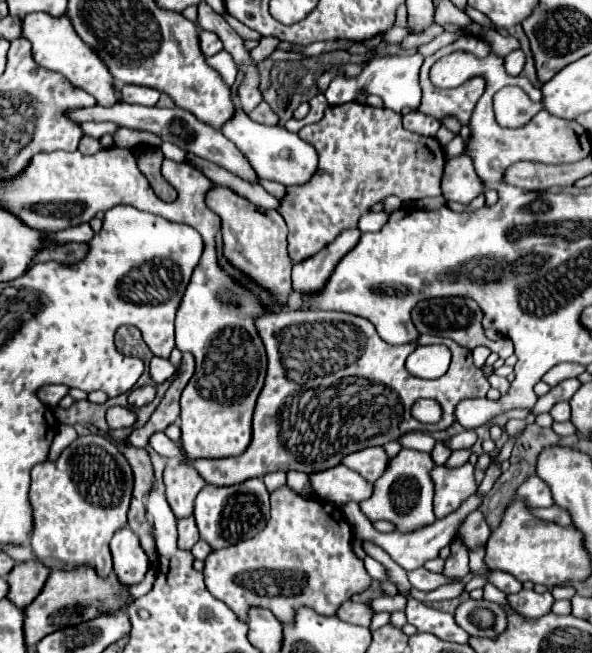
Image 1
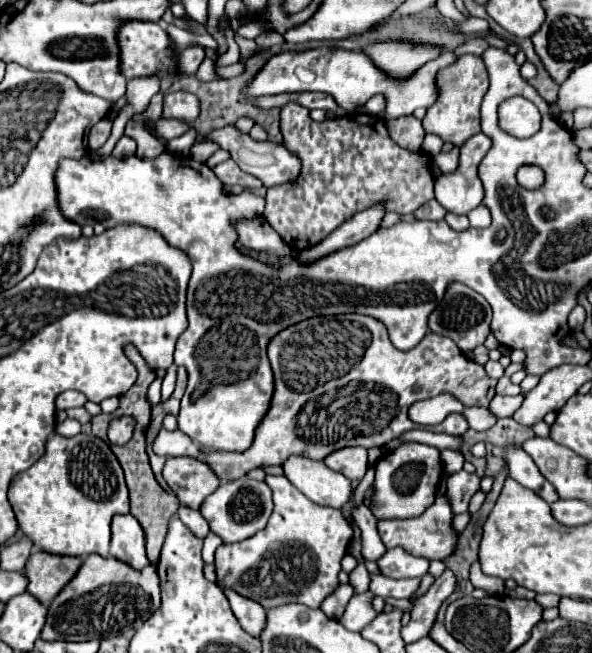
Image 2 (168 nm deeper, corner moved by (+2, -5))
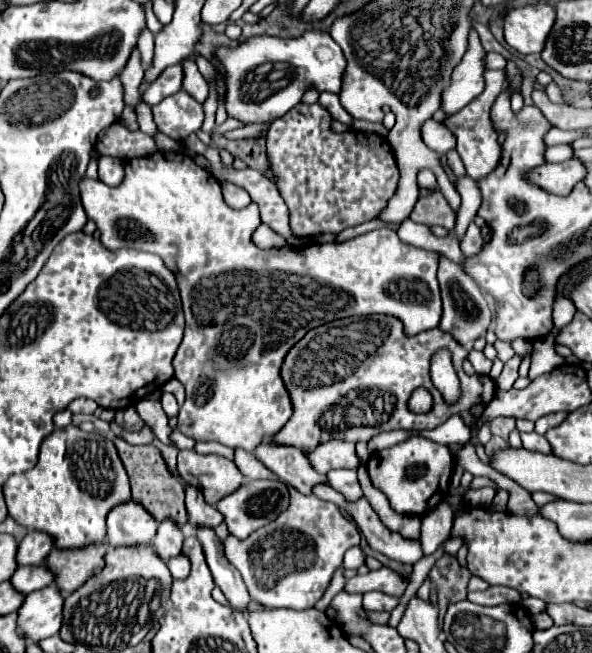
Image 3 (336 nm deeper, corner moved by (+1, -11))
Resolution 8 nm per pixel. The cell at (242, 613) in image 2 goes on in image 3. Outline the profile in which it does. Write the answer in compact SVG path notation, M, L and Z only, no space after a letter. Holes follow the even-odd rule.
M201 527L197 531L197 539L203 543L203 551L207 557L207 565L213 573L215 583L221 587L223 595L227 597L229 605L241 613L249 613L251 595L247 593L241 575L237 569L231 567L231 563L223 555L223 543L215 537L215 531L209 531L207 527Z

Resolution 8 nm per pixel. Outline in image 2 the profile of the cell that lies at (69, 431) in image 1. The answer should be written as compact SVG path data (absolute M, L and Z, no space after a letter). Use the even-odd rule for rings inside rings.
M66 419L64 423L60 423L60 425L56 427L56 431L58 431L60 435L64 435L64 437L74 437L74 435L80 433L80 423L78 423L76 419Z

